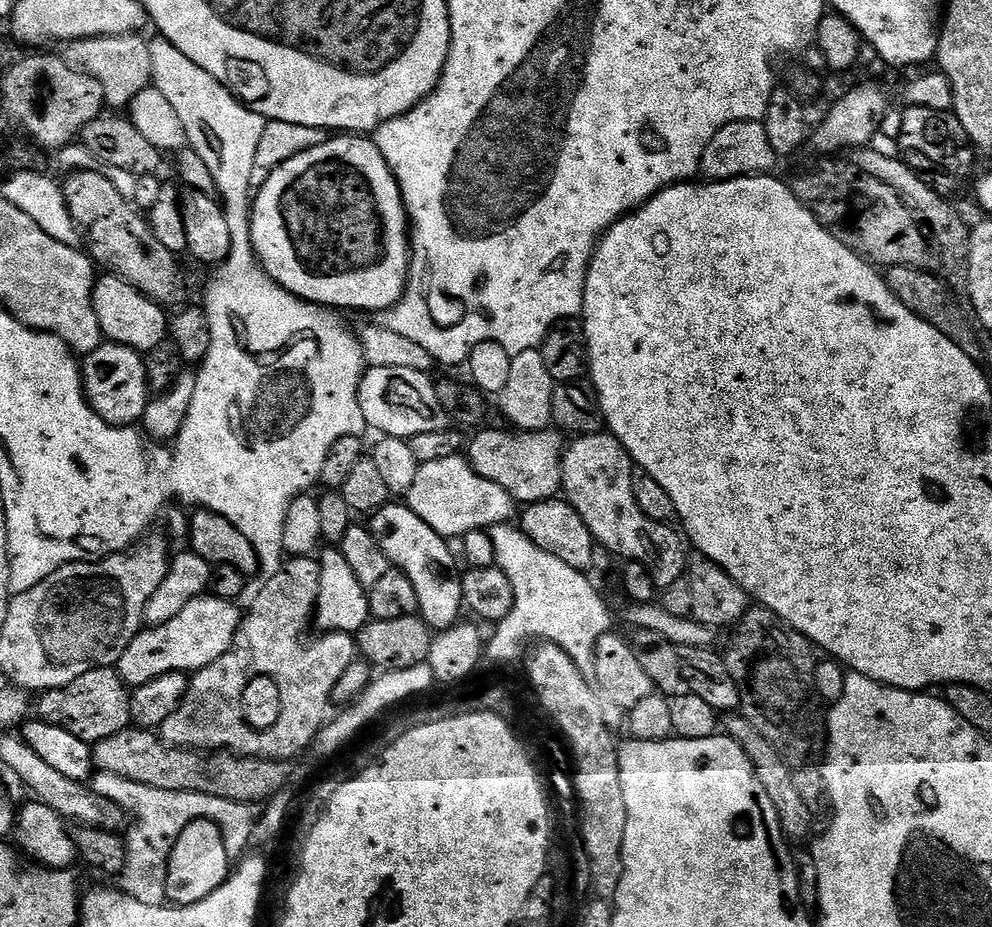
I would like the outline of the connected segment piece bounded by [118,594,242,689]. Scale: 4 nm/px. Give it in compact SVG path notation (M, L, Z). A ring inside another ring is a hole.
M211 594L196 596L170 622L145 627L126 646L118 665L118 671L129 689L141 688L146 682L162 674L201 672L210 662L218 662L232 649L234 638L240 629L242 612L230 600L223 600Z

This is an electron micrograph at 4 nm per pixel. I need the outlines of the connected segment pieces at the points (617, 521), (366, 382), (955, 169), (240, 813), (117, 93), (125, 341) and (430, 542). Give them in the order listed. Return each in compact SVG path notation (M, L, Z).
M601 430L593 432L591 436L575 437L564 449L564 459L560 462L560 469L564 479L563 495L568 503L574 506L574 510L578 510L578 514L582 514L582 522L586 522L590 534L603 551L605 548L606 551L621 556L621 561L643 566L650 574L650 578L654 578L657 589L669 588L674 586L674 582L682 579L686 572L686 560L684 564L685 537L675 527L654 522L642 510L642 506L638 506L638 498L634 498L632 456L616 441L615 436Z
M398 366L368 368L360 380L358 402L362 406L362 418L369 429L381 437L397 436L407 440L414 434L434 434L434 430L449 427L447 410L438 402L437 381L427 372L401 370Z
M905 107L899 142L900 156L904 163L910 165L915 172L931 178L932 187L945 198L951 197L951 192L958 191L968 175L973 175L974 145L962 130L962 122L958 122L958 118L951 111Z
M112 778L107 782L109 784L106 785L105 788L102 788L102 795L106 798L110 798L115 804L123 806L123 808L134 817L126 828L128 857L124 863L124 871L122 873L122 881L124 880L122 891L125 896L138 898L138 902L146 902L153 906L160 906L168 900L168 895L166 894L166 874L168 873L170 854L178 842L178 834L182 834L182 830L186 830L186 826L190 826L190 822L194 822L195 820L214 821L222 830L224 841L226 842L226 850L228 851L228 859L232 862L243 860L246 853L249 851L248 843L250 845L253 843L256 821L260 819L261 813L261 809L255 804L239 804L233 800L218 798L217 796L202 794L201 792L158 790L150 786L142 786L133 780L118 780Z
M140 34L95 36L89 40L73 40L63 49L62 56L71 68L85 72L98 82L98 86L102 86L104 103L112 110L127 109L132 100L152 84L148 40Z
M107 274L101 277L101 280L99 277L92 286L92 305L94 314L98 314L101 337L105 341L121 344L124 348L133 348L141 354L147 354L165 343L169 321L165 309L149 296L143 296L134 286L130 286L130 282Z
M404 502L385 504L371 513L369 520L372 521L367 521L366 527L374 534L378 546L382 546L389 565L406 574L414 585L414 594L418 594L418 615L433 630L453 628L461 619L460 612L465 611L465 606L462 572L456 569L456 560L448 549L449 541L426 526L426 522L422 522Z

